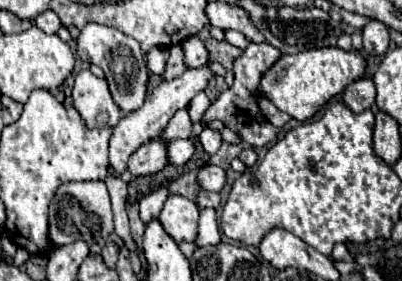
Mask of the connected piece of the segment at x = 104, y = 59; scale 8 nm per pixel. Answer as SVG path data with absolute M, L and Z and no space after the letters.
M86 23L80 29L80 35L76 39L76 53L82 61L98 65L106 73L106 81L110 85L110 93L116 101L116 105L124 111L130 113L138 107L142 107L148 91L146 91L146 79L148 79L148 69L146 61L142 55L142 49L136 39L130 39L122 31L98 23Z

